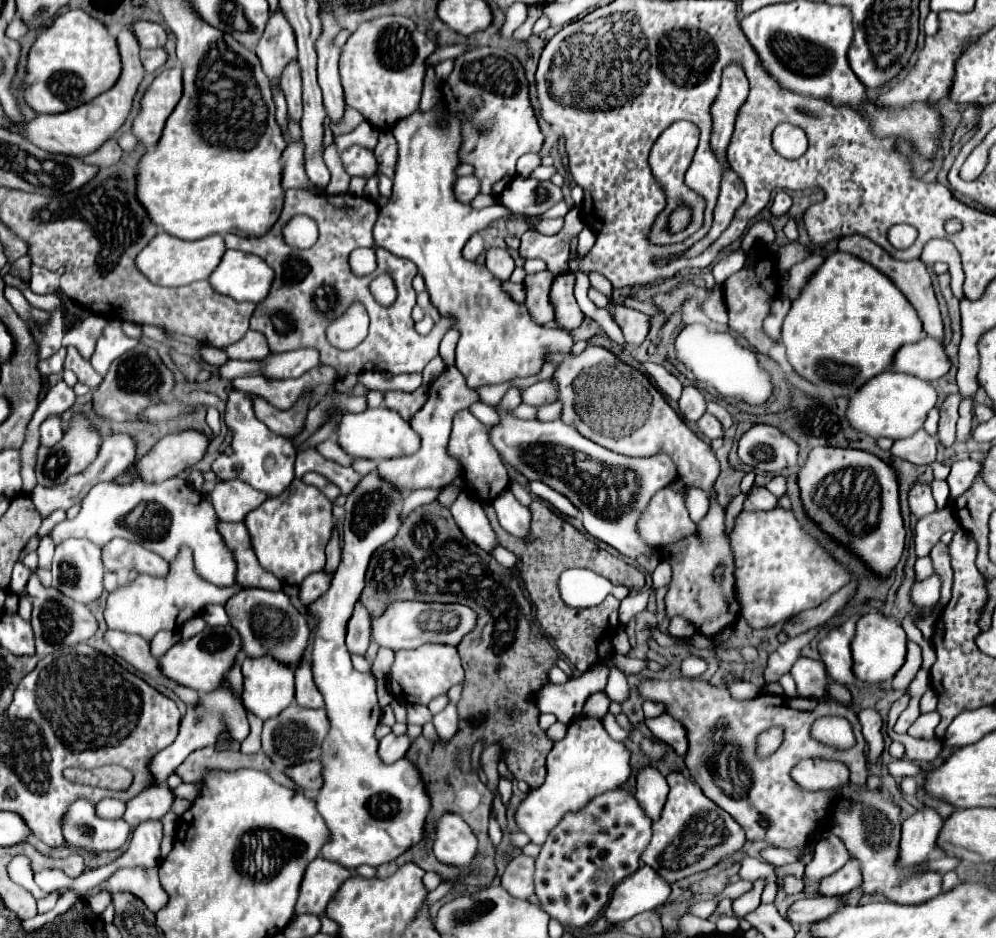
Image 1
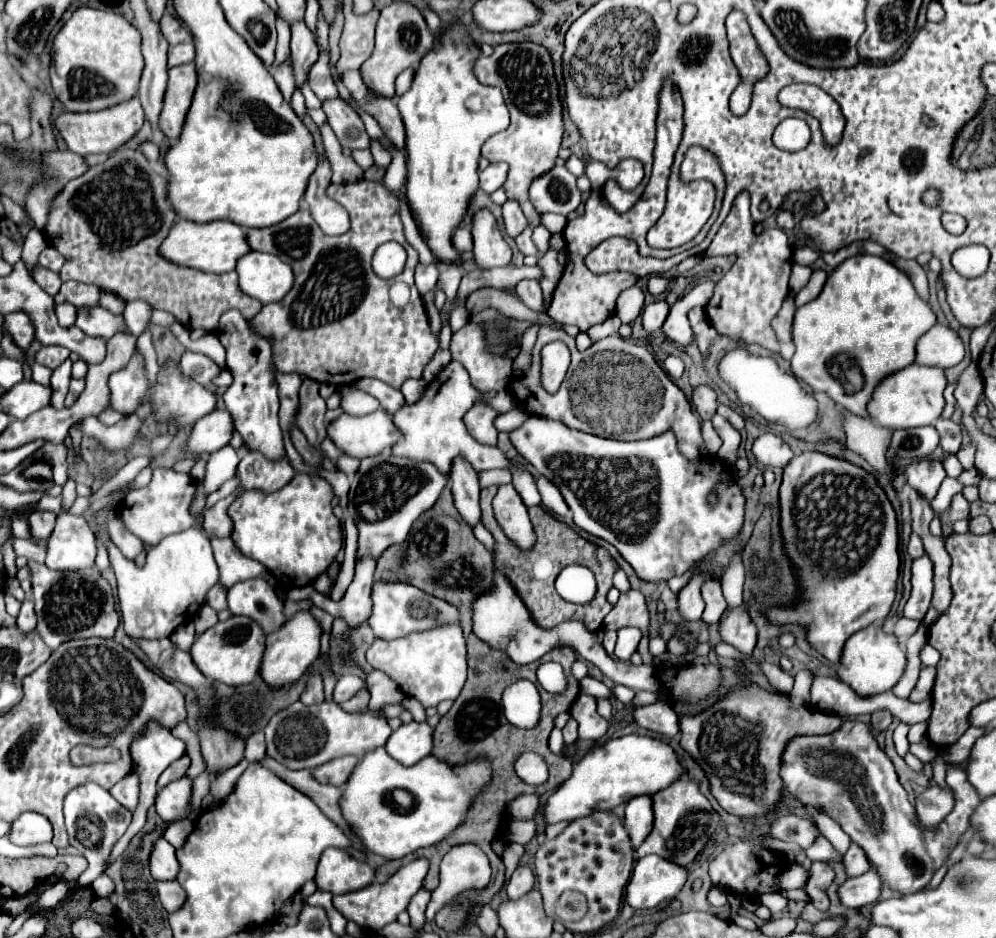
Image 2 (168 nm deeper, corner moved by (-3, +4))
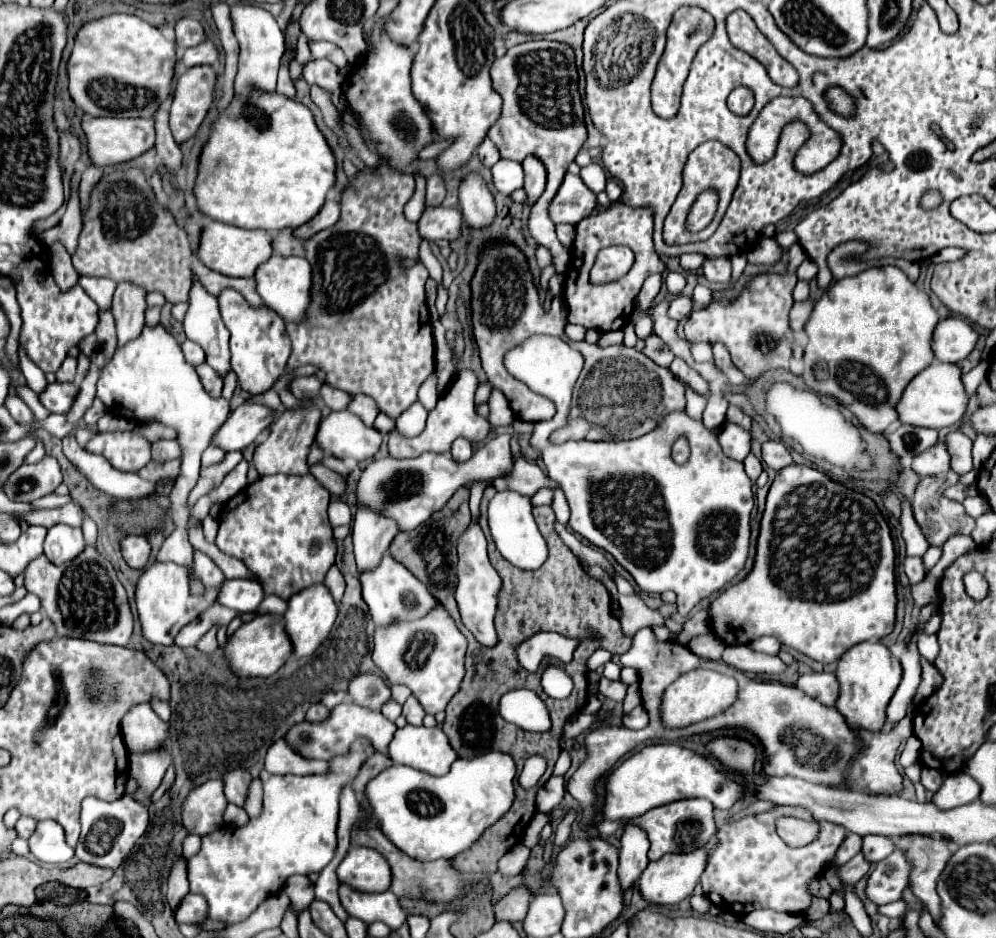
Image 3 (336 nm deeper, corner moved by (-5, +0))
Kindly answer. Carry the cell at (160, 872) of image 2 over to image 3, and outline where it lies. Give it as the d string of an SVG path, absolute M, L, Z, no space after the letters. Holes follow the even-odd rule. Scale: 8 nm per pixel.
M176 857L170 873L168 873L168 903L172 907L172 911L176 909L178 901L188 893L188 871L186 871L186 859L184 857Z

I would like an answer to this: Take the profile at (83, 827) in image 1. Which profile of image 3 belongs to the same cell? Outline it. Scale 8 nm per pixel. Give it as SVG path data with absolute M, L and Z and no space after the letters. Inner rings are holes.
M128 795L116 801L102 801L96 797L86 797L80 807L80 825L82 825L82 831L76 845L76 859L102 867L102 869L118 869L118 865L134 847L136 839L146 831L148 809L144 805L138 805Z

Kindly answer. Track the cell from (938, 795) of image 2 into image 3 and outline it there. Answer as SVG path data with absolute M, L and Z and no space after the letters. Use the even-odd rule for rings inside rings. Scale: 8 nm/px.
M958 773L958 775L950 775L944 785L932 795L932 803L946 811L946 809L954 809L960 805L968 805L972 799L978 799L980 795L980 785L966 773Z

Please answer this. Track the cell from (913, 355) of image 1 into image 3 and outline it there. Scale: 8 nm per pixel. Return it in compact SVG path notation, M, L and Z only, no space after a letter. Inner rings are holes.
M948 317L940 321L932 335L932 353L936 361L958 363L962 361L976 345L978 333L974 327L958 317Z

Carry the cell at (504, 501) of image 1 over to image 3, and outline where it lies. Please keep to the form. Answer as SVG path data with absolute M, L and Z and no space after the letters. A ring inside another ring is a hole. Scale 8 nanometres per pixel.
M516 491L496 493L488 505L488 523L492 531L492 539L504 559L508 559L518 569L540 569L548 557L546 541L538 531L538 525L532 517L530 499Z

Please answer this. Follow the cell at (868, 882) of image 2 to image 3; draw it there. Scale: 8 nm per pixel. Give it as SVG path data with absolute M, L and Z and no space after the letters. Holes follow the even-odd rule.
M894 851L874 865L866 883L866 897L876 905L898 901L908 887L908 873L910 865L906 865L906 857Z

